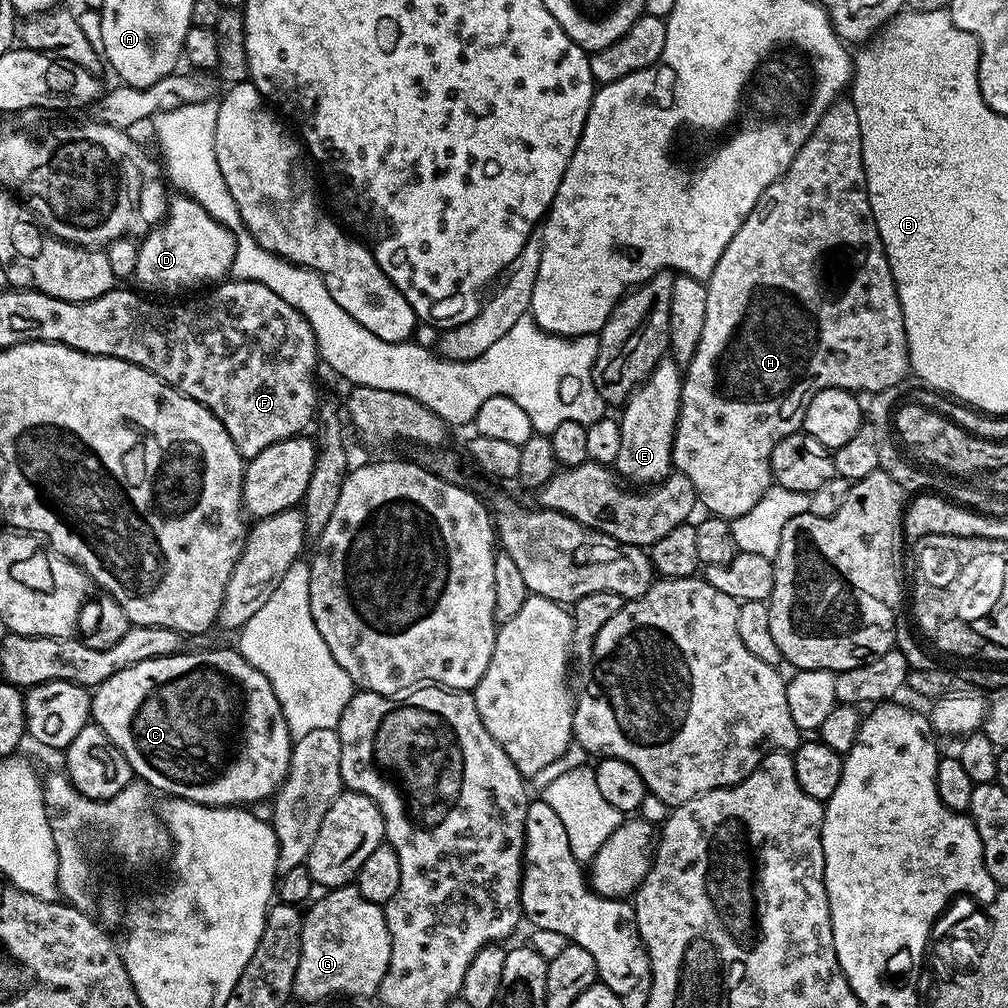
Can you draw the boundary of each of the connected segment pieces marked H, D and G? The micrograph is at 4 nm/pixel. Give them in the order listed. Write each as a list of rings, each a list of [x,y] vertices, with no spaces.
[[[837,98],[824,111],[818,126],[814,126],[802,150],[798,150],[794,162],[790,162],[788,169],[774,183],[766,186],[766,190],[762,190],[762,198],[758,198],[754,210],[750,210],[742,226],[738,226],[738,234],[734,234],[726,250],[722,250],[722,258],[718,258],[718,266],[714,266],[706,283],[706,323],[702,325],[702,338],[698,338],[694,358],[690,358],[682,372],[680,413],[672,439],[672,466],[675,471],[690,478],[690,486],[694,486],[697,501],[705,508],[705,513],[731,522],[746,514],[746,510],[751,510],[758,503],[758,498],[762,498],[762,494],[772,487],[774,481],[770,470],[770,454],[774,446],[782,442],[782,438],[803,429],[804,411],[814,394],[827,388],[846,388],[857,394],[873,394],[902,382],[910,372],[902,306],[898,302],[896,283],[884,253],[878,226],[874,222],[874,214],[870,210],[858,110],[852,105],[851,99]]]
[[[183,194],[169,199],[164,219],[148,230],[139,245],[135,281],[166,294],[221,281],[231,271],[236,256],[235,233],[217,222],[198,202]]]
[[[355,886],[334,888],[323,895],[307,909],[309,912],[303,913],[298,970],[292,983],[295,999],[375,997],[390,966],[390,930],[386,926],[383,907],[362,898]]]

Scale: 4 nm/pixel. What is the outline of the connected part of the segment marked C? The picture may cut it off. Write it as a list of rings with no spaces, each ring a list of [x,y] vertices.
[[[235,647],[216,648],[213,652],[187,652],[181,650],[175,656],[163,656],[146,662],[138,662],[134,666],[126,666],[126,670],[118,670],[118,674],[110,674],[106,682],[102,682],[92,692],[92,715],[91,719],[104,731],[106,738],[118,746],[118,750],[126,759],[133,773],[149,789],[157,788],[160,792],[168,792],[169,797],[177,796],[190,802],[209,804],[219,808],[231,808],[233,806],[256,806],[259,800],[275,797],[280,785],[288,774],[291,764],[291,752],[294,738],[288,733],[286,718],[282,714],[282,706],[270,686],[270,682],[246,658],[240,655]]]

